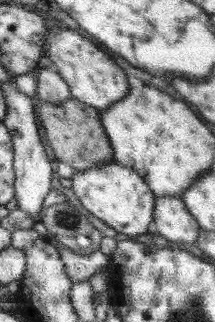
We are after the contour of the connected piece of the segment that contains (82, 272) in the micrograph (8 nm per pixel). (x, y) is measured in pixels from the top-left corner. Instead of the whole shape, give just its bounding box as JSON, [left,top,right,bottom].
[60,246,110,283]

